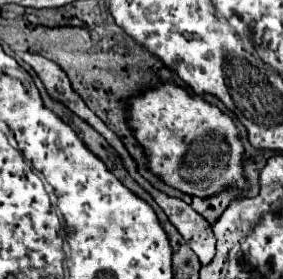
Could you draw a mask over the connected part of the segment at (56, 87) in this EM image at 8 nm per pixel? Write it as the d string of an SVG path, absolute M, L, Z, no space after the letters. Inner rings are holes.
M22 54L22 60L38 74L38 78L42 80L48 96L56 102L62 102L72 114L76 114L78 118L82 118L84 122L88 122L100 136L106 138L106 142L116 150L116 154L120 156L122 164L126 164L130 160L124 144L116 138L116 134L106 128L106 124L82 102L82 98L78 98L78 94L74 94L72 86L70 86L70 80L66 78L66 74L62 74L62 68L56 66L52 60L40 56L40 54Z

